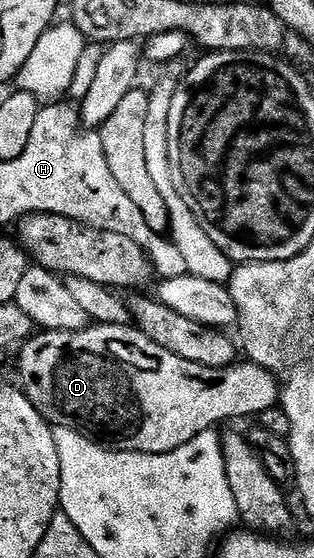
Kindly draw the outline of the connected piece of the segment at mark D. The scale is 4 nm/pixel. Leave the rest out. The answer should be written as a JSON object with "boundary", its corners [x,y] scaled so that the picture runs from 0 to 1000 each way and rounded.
{"boundary":[[[293,579],[287,584],[245,591],[242,595],[156,595],[127,593],[99,604],[83,616],[57,625],[61,631],[61,681],[73,704],[92,713],[92,720],[137,751],[166,763],[245,771],[271,785],[299,789],[309,796],[325,796],[331,803],[360,810],[459,810],[462,814],[525,814],[589,799],[627,778],[669,774],[694,769],[694,760],[710,760],[720,753],[774,753],[783,746],[818,749],[844,735],[879,729],[895,717],[895,690],[879,681],[876,672],[857,663],[796,649],[752,649],[723,659],[656,659],[627,656],[627,649],[589,649],[589,642],[564,642],[564,634],[538,634],[500,613],[478,606],[462,606],[462,599],[436,584],[389,581],[360,584],[357,581]]]}

